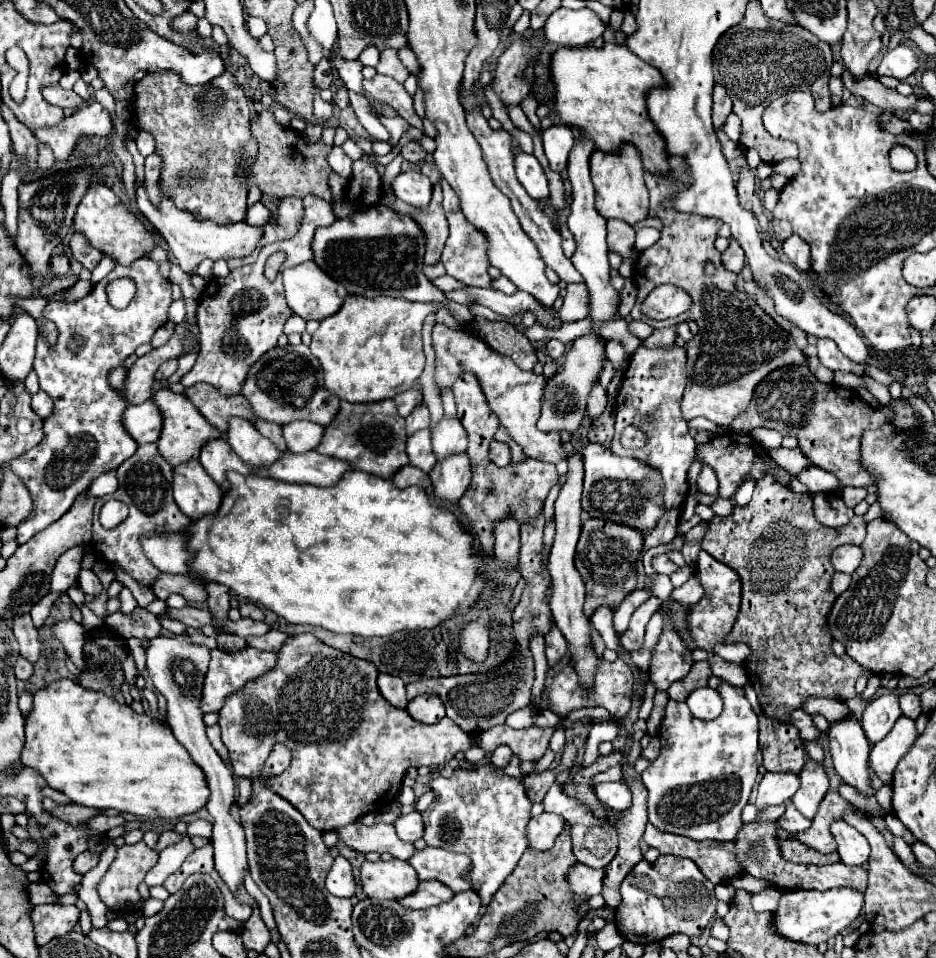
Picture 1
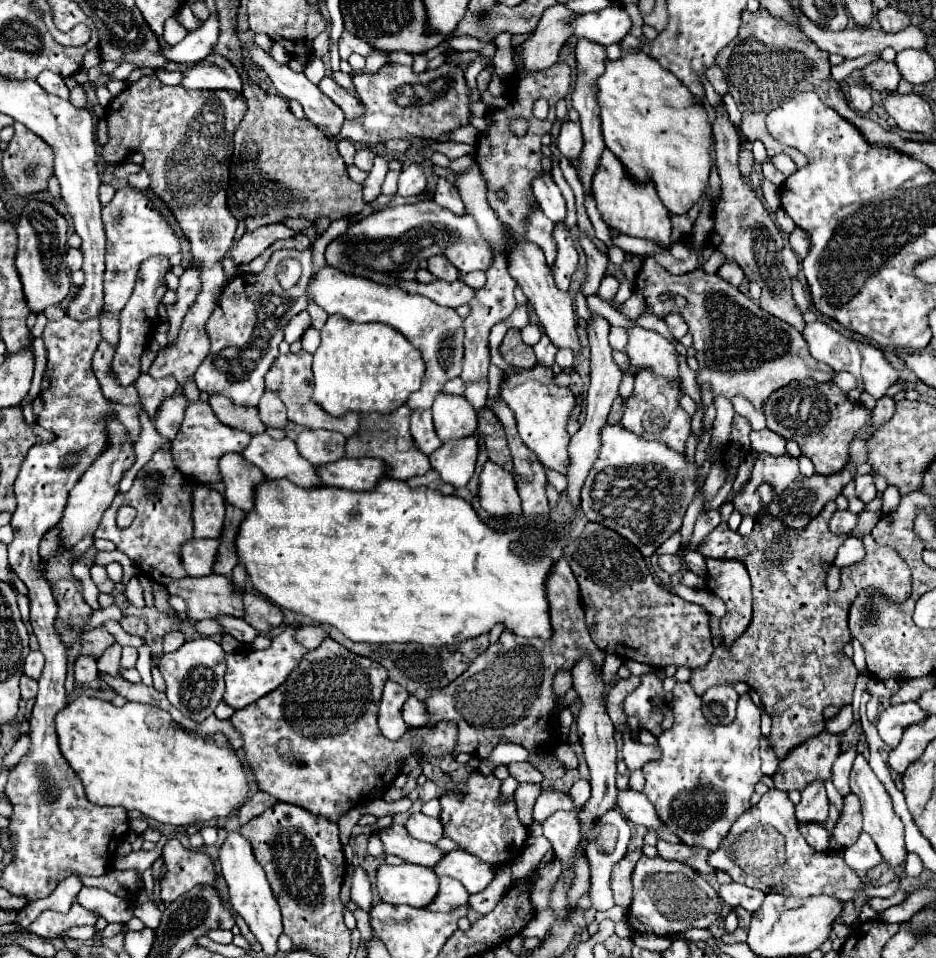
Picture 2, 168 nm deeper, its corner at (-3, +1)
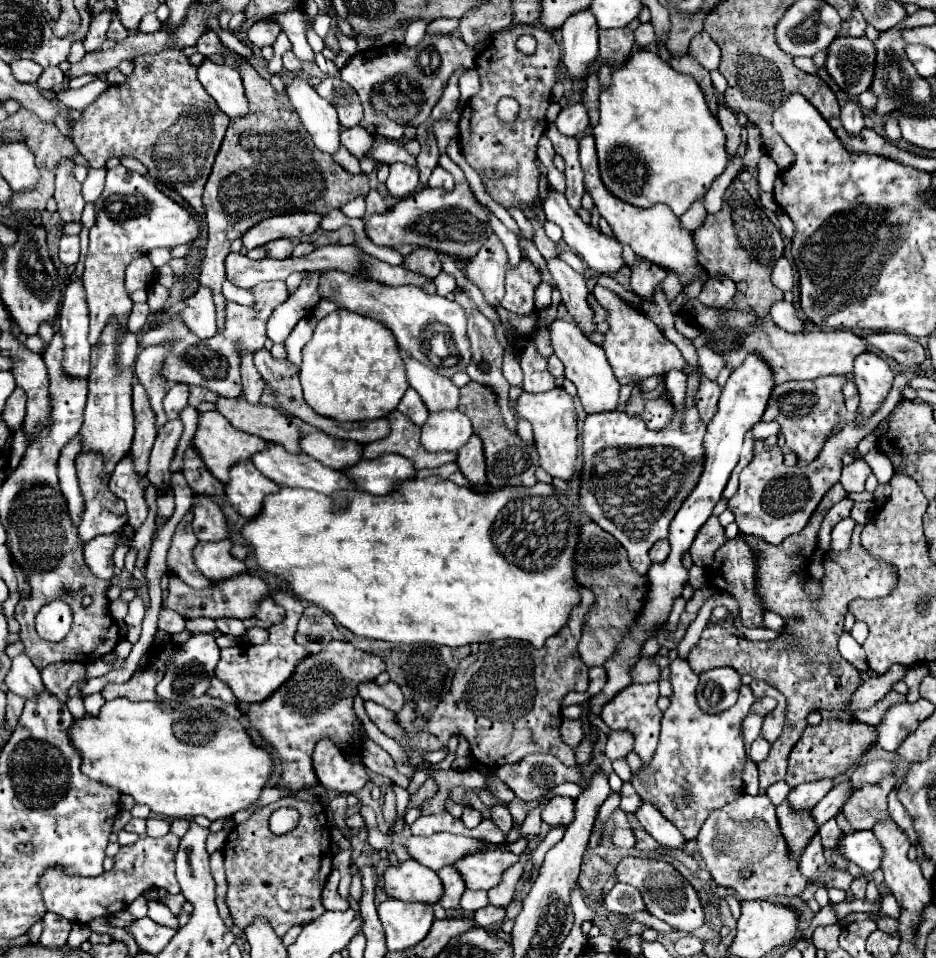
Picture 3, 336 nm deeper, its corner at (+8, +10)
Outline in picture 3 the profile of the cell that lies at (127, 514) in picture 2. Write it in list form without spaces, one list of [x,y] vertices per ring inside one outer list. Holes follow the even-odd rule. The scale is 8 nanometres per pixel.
[[[80,452],[76,456],[76,472],[78,472],[78,482],[80,482],[80,492],[84,496],[84,516],[80,522],[80,538],[84,542],[100,536],[100,534],[112,534],[118,528],[122,528],[128,522],[128,514],[126,514],[126,504],[122,498],[114,496],[108,488],[108,482],[104,480],[104,462],[100,458],[100,454],[94,452]]]

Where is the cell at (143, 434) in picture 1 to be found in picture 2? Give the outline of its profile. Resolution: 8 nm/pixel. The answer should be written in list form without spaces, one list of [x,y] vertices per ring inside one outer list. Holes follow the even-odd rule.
[[[171,395],[171,397],[163,399],[157,413],[151,417],[155,431],[161,437],[165,437],[165,439],[175,437],[175,433],[179,429],[179,421],[183,421],[183,405],[185,403],[187,403],[185,395]]]

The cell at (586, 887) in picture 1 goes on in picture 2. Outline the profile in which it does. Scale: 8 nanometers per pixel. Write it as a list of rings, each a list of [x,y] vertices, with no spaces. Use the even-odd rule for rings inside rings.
[[[553,813],[543,823],[543,835],[551,841],[555,855],[561,861],[562,870],[573,871],[571,887],[567,889],[569,905],[577,905],[583,895],[589,893],[589,865],[585,855],[577,849],[581,841],[581,827],[575,813]]]

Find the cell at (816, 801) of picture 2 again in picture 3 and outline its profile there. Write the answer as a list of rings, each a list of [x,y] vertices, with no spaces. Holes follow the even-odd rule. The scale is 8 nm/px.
[[[788,802],[776,808],[776,816],[790,856],[796,862],[800,862],[800,856],[808,846],[808,840],[812,840],[812,836],[816,834],[816,828],[812,828],[812,818],[808,816],[808,812],[800,812],[800,816],[794,816],[794,812],[788,808]]]

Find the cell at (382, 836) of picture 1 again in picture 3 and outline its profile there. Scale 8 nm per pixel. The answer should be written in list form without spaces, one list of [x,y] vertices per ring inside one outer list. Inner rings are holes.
[[[448,832],[430,836],[430,838],[412,836],[406,842],[410,856],[436,872],[448,864],[454,864],[456,860],[460,860],[464,856],[484,852],[486,846],[488,846],[486,840],[456,836],[456,834],[448,834]]]

